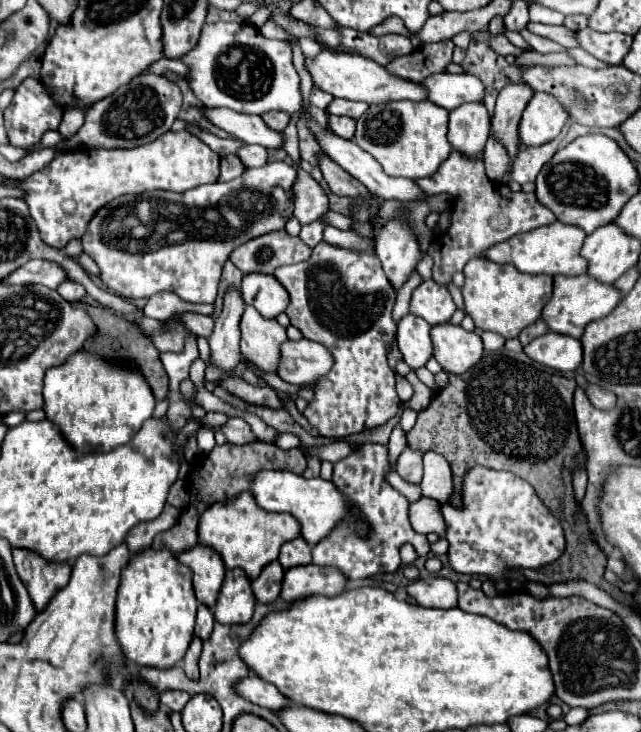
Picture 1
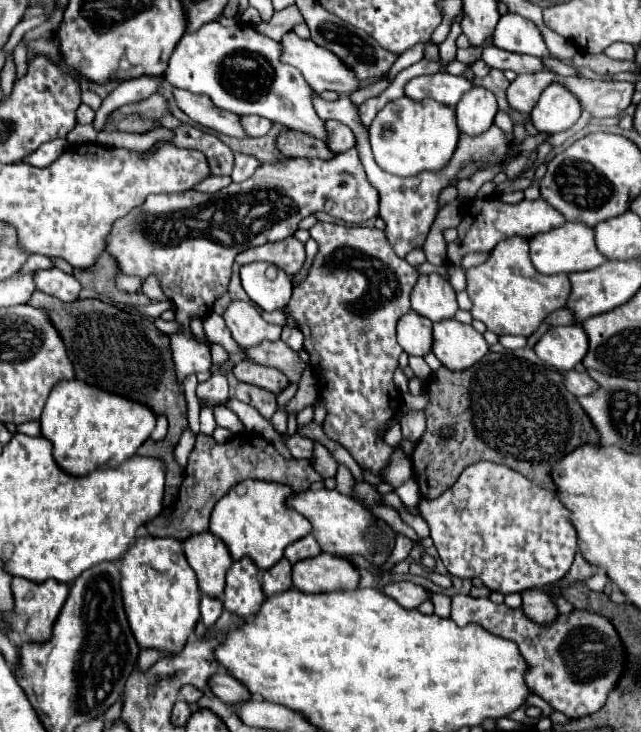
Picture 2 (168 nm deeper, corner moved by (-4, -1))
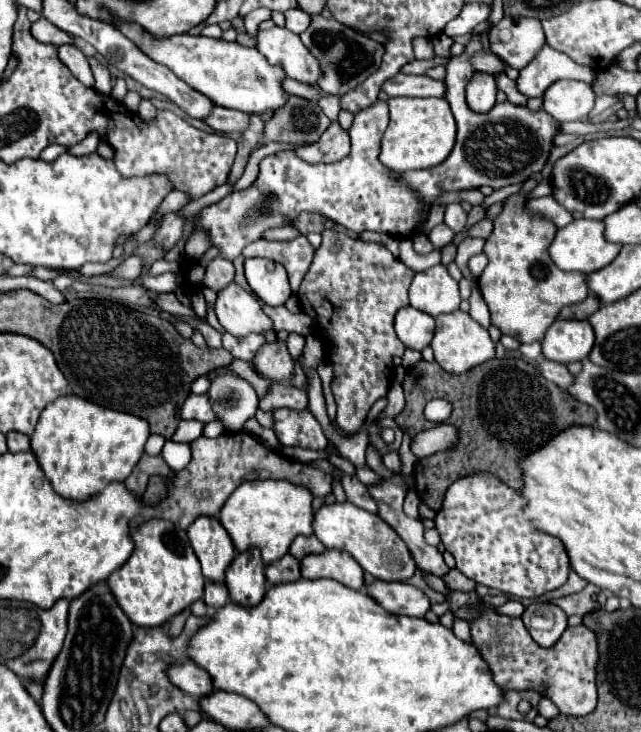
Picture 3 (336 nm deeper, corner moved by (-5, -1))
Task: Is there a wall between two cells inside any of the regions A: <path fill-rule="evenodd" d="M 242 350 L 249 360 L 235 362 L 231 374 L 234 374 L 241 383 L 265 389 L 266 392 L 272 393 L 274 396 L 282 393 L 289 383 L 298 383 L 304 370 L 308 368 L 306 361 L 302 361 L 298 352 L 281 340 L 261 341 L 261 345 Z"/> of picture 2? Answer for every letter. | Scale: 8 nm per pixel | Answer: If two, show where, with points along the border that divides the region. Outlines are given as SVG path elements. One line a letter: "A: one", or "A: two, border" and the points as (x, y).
A: two, border (249, 360), (251, 359), (260, 364), (276, 368), (289, 382)

